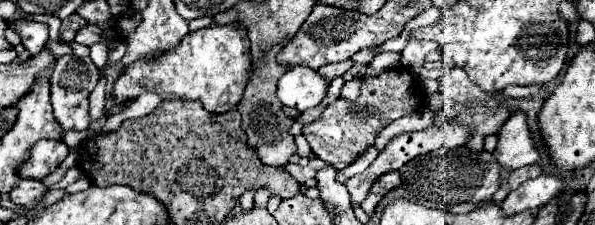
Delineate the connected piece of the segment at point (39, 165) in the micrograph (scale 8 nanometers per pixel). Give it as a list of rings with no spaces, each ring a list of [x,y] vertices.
[[[38,140],[34,148],[30,148],[30,160],[18,168],[18,176],[30,180],[42,180],[52,174],[68,156],[68,146],[60,140]]]

